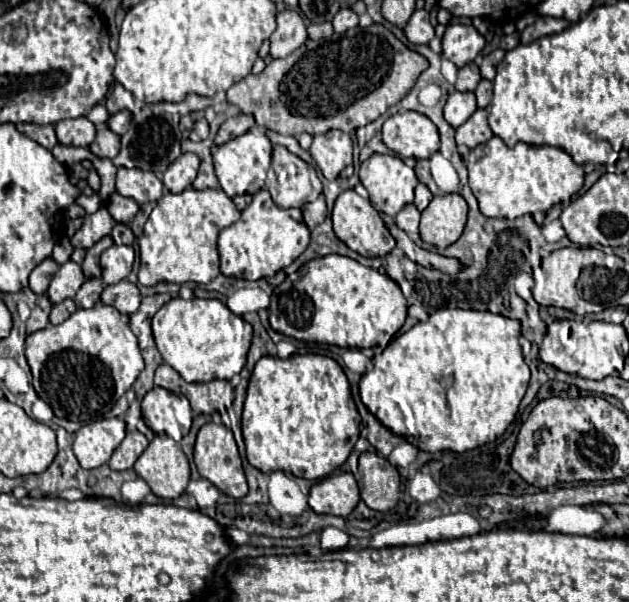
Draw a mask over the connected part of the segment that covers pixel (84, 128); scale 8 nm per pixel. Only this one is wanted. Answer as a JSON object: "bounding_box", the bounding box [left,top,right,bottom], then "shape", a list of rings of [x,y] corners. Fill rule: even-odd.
{"bounding_box":[55,117,95,147],"shape":[[[87,117],[63,119],[55,125],[59,143],[71,147],[89,147],[95,141],[95,125]]]}

